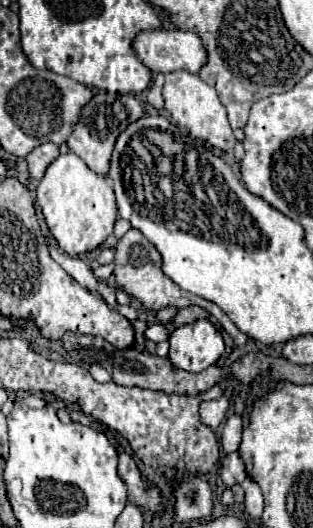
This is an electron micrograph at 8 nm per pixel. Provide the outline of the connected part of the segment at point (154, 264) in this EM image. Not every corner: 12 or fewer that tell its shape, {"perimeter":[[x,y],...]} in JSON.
{"perimeter":[[139,229],[119,239],[117,285],[145,309],[199,305],[245,345],[247,335],[215,303],[179,289]]}

